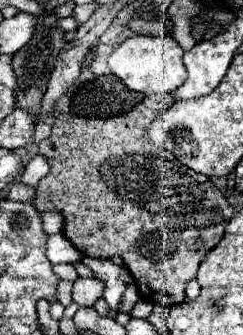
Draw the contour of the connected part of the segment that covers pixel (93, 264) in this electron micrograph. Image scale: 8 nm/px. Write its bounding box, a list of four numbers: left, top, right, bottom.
[82,257,133,313]

